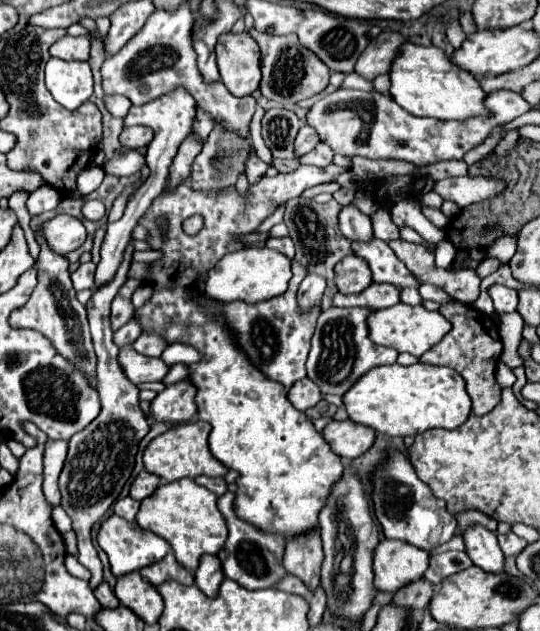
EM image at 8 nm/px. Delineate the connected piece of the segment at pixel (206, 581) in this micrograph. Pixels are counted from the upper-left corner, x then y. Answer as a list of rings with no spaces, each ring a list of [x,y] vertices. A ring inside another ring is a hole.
[[[205,554],[201,556],[201,564],[195,570],[195,584],[209,596],[215,598],[219,594],[219,586],[225,580],[221,560],[217,556]]]

